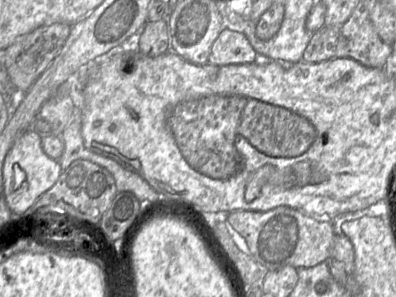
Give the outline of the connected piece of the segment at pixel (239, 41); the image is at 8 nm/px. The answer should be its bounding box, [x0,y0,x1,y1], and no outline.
[208,28,256,65]

